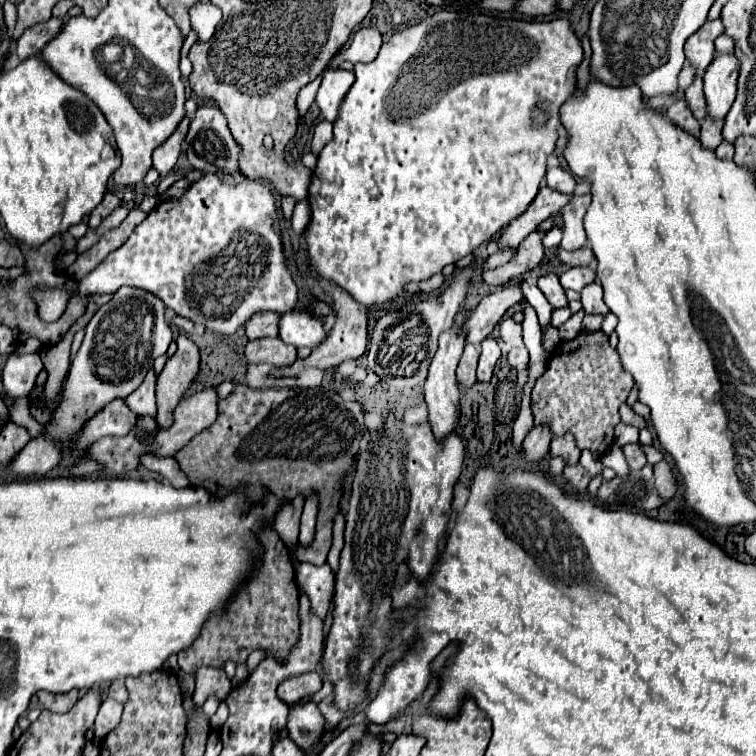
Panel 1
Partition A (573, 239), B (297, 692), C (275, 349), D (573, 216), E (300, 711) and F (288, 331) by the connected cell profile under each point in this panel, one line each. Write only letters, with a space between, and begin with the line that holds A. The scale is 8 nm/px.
A D
B
C
E
F

